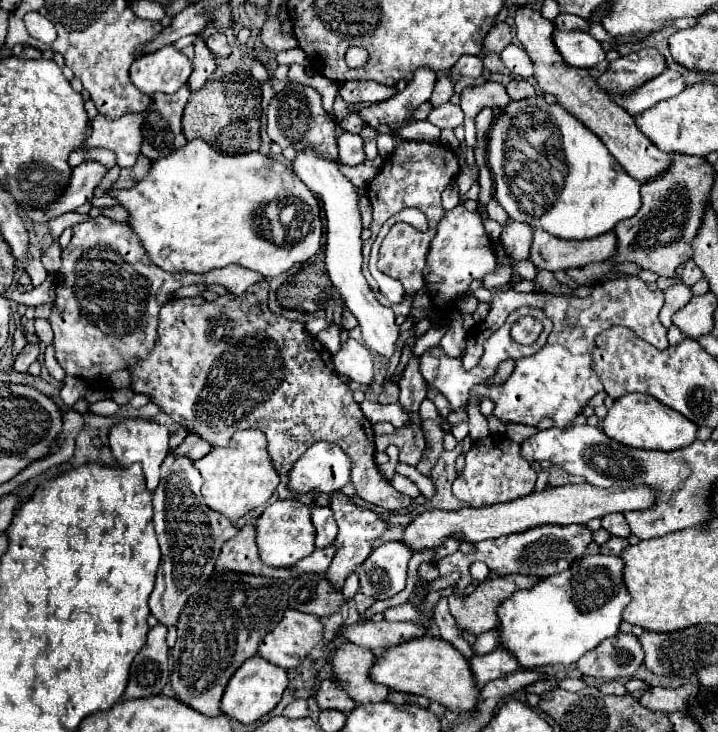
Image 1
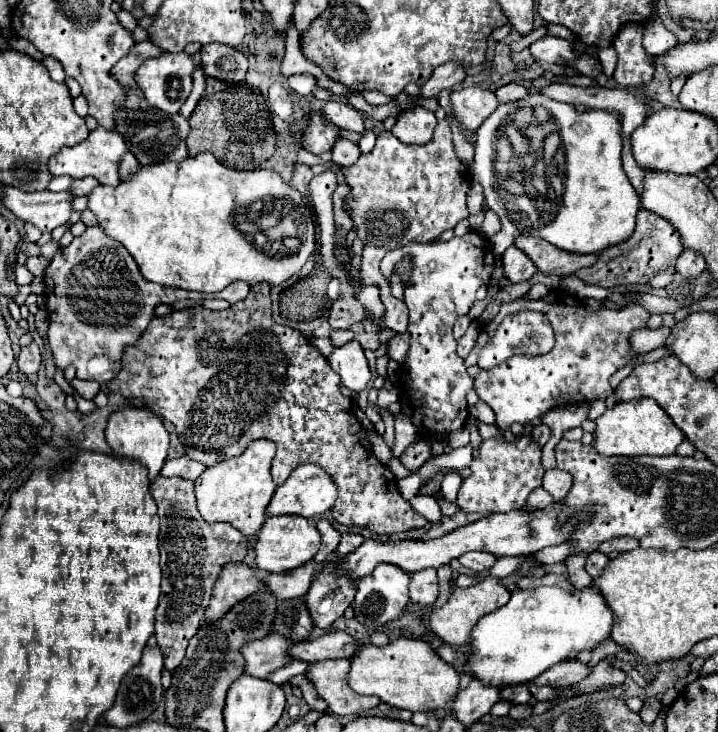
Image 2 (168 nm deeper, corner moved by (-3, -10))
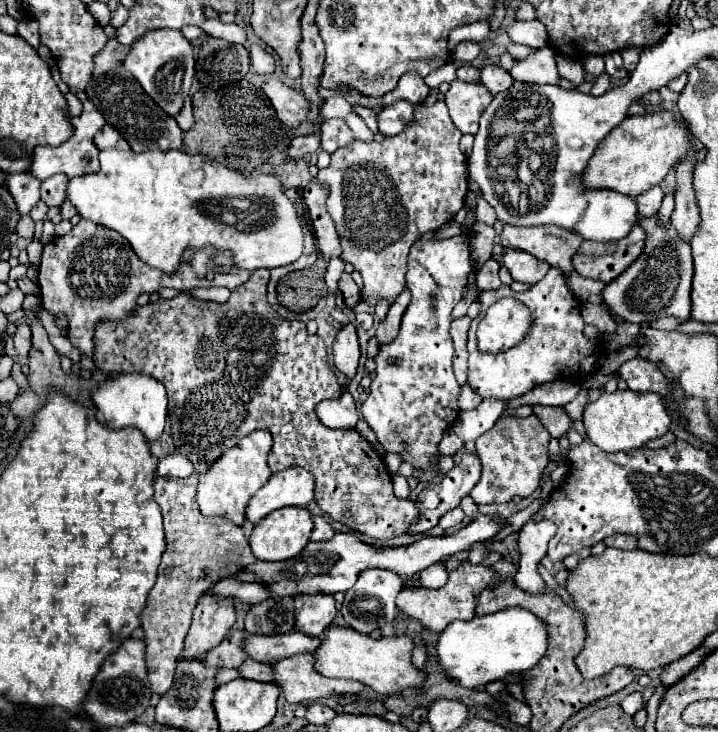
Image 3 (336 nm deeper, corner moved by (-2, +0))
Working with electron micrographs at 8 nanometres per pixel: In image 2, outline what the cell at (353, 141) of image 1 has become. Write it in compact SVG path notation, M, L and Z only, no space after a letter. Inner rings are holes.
M338 138L332 146L332 160L340 166L352 166L360 156L358 144L346 140L346 138Z

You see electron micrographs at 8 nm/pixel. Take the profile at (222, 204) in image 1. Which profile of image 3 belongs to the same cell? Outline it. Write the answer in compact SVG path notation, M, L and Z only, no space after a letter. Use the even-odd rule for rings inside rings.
M103 150L99 154L101 172L75 176L67 184L67 200L77 208L81 218L107 226L129 240L135 254L161 272L177 272L181 254L187 248L213 246L219 252L229 252L231 260L241 270L279 268L299 260L303 252L303 222L297 208L287 198L277 174L261 172L257 176L243 176L231 168L217 164L205 154L187 154L183 150L169 152L133 152L133 150Z

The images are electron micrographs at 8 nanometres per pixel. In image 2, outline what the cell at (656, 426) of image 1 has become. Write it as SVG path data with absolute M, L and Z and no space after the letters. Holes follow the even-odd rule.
M654 400L616 402L596 422L594 448L600 456L668 456L684 440L682 432L672 424L670 416Z

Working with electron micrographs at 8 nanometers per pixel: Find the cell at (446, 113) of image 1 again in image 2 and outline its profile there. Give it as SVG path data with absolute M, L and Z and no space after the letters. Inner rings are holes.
M412 108L398 116L392 134L404 144L426 144L436 126L434 112L426 108Z

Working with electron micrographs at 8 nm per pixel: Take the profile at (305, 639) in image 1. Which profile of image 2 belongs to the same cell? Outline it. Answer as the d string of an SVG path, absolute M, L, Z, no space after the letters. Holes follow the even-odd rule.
M268 634L260 640L246 642L240 650L246 660L244 674L254 678L266 678L270 672L290 662L286 656L290 644L292 642L288 638L278 638L278 634Z

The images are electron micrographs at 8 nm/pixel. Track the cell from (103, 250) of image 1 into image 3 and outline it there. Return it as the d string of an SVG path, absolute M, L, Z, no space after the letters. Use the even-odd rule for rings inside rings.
M81 220L73 230L65 236L55 236L43 248L41 270L37 276L37 284L41 290L43 308L53 316L63 314L69 322L67 338L79 348L81 356L93 358L93 334L99 322L117 322L125 316L133 314L137 306L137 298L147 292L153 294L159 288L211 288L225 286L229 290L239 288L247 282L249 272L237 270L227 254L215 254L211 248L201 248L197 252L185 250L181 256L181 268L177 274L167 276L161 270L149 268L139 256L133 252L131 244L115 230L93 224L89 220ZM207 272L215 272L215 280L207 278Z

